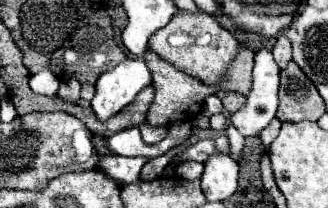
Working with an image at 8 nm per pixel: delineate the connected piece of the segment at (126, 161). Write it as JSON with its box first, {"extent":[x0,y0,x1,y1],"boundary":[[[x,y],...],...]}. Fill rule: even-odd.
{"extent":[98,156,150,184],"boundary":[[[102,156],[98,168],[110,174],[120,184],[130,184],[138,180],[142,166],[150,162],[148,158],[126,158],[126,156]]]}

